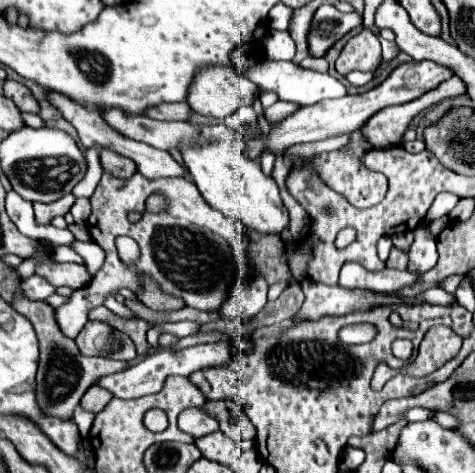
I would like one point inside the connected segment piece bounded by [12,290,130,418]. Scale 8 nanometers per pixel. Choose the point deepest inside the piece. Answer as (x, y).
(64, 374)

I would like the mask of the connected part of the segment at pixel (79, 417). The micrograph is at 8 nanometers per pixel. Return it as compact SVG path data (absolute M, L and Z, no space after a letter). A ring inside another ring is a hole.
M80 406L76 408L76 412L74 412L74 422L78 424L78 428L80 428L80 434L82 434L82 438L88 438L88 432L90 432L92 420L94 420L94 414L90 414L90 412L82 410Z

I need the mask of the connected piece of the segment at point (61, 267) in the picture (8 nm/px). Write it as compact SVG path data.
M46 258L38 268L36 274L48 278L54 286L72 286L72 288L82 288L90 282L90 274L82 264L54 264L50 258Z

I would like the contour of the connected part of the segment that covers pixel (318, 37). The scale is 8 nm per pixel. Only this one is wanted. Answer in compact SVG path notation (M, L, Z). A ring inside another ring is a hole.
M324 4L312 20L308 44L312 56L324 56L326 50L352 28L360 26L362 18L356 12L338 12L334 6Z

